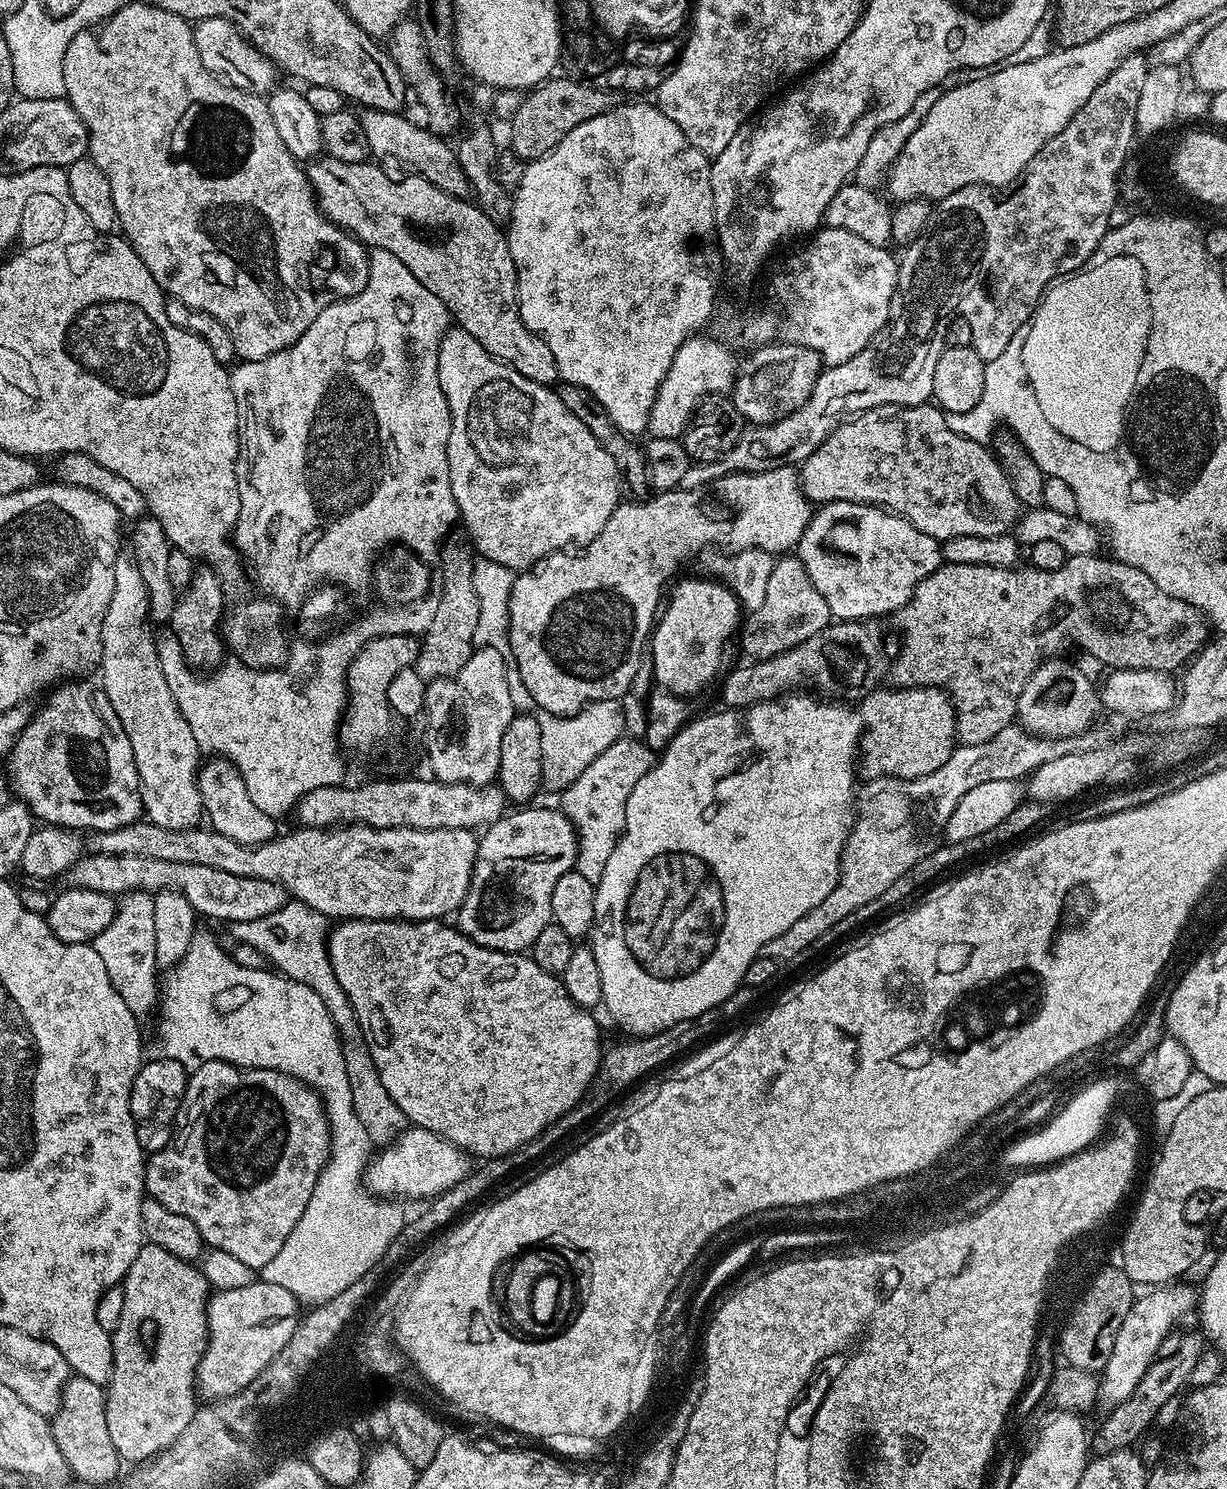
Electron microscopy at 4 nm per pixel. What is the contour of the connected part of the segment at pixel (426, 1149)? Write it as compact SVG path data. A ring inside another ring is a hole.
M409 1127L400 1132L381 1152L384 1153L381 1156L379 1153L371 1161L370 1171L366 1176L367 1189L380 1198L440 1198L446 1190L455 1188L470 1175L468 1153L460 1151L449 1140L443 1140L438 1134L425 1128Z

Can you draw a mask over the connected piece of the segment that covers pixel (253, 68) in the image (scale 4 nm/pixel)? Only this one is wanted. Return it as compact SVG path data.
M206 18L195 21L192 33L194 46L198 46L198 58L202 58L202 66L210 70L221 80L241 88L244 92L268 94L277 87L278 69L269 56L261 54L250 43L247 36L237 30L226 18Z

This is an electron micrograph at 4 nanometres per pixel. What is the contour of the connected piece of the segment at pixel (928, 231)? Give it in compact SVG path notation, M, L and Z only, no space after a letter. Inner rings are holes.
M968 208L968 212L944 212L940 220L931 214L923 234L907 245L900 256L892 314L882 331L866 348L854 354L854 358L825 367L809 400L800 409L781 415L777 424L764 424L754 429L753 445L745 443L733 448L726 457L733 469L765 472L767 468L781 467L784 461L803 461L807 453L822 446L825 438L845 418L887 404L914 406L932 400L934 371L943 352L948 308L956 298L954 294L960 278L966 278L966 282L972 280L970 290L976 288L976 292L970 294L970 312L976 312L976 316L992 316L992 312L980 312L980 264L984 264L992 240L984 236L984 220L980 220L976 212L980 212L980 208ZM934 298L938 298L937 303ZM933 305L936 305L936 314L934 310L928 310ZM939 313L946 319L932 320Z

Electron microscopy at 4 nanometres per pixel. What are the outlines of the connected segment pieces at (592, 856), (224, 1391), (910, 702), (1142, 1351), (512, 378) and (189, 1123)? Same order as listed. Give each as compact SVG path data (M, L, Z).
M623 736L604 750L568 788L561 791L560 810L571 821L577 833L575 871L596 885L602 878L607 859L623 836L626 804L638 782L653 767L656 754L641 739Z
M253 1282L250 1286L238 1286L238 1290L217 1291L208 1302L208 1345L196 1371L199 1395L213 1402L251 1389L259 1376L263 1376L278 1350L290 1342L294 1330L300 1327L300 1309L301 1302L283 1286Z
M887 686L888 688L880 688L877 692L872 692L865 698L864 704L868 707L868 716L866 712L866 731L861 735L859 755L862 757L862 772L865 777L877 778L883 776L892 776L896 780L917 780L926 774L934 774L934 770L938 770L938 766L942 766L942 762L946 762L950 758L950 754L954 751L954 741L956 740L956 711L952 705L952 700L941 688L898 688Z
M1173 1282L1167 1286L1156 1286L1145 1296L1137 1295L1132 1301L1130 1310L1126 1314L1126 1322L1122 1322L1122 1330L1118 1330L1118 1338L1114 1338L1114 1350L1110 1350L1110 1362L1106 1362L1104 1371L1099 1377L1100 1400L1108 1403L1108 1406L1115 1406L1130 1398L1134 1388L1141 1381L1143 1376L1149 1375L1152 1360L1157 1359L1157 1352L1162 1346L1163 1339L1174 1332L1176 1320L1180 1320L1188 1311L1195 1309L1198 1304L1198 1292L1195 1287L1184 1284L1188 1282Z
M458 326L449 327L444 333L438 346L438 382L442 386L442 394L446 394L446 402L450 410L450 435L452 448L448 448L448 456L452 456L452 494L456 503L459 519L468 526L472 535L471 543L481 557L501 564L513 570L528 570L548 559L553 552L571 549L573 546L583 546L595 538L598 530L610 522L610 514L622 502L622 481L620 473L614 466L614 458L610 458L608 451L586 430L586 426L562 402L559 391L549 385L539 384L514 370L501 360L494 359L487 350L477 342L466 330Z
M205 1060L199 1068L191 1069L188 1085L180 1103L180 1113L176 1115L176 1129L172 1131L170 1142L162 1150L151 1153L144 1166L144 1191L151 1199L162 1202L166 1210L190 1218L202 1234L209 1249L226 1254L246 1262L253 1270L262 1269L282 1249L283 1243L297 1225L307 1206L320 1172L329 1163L332 1148L332 1130L328 1126L328 1116L324 1113L324 1104L320 1096L293 1076L282 1074L278 1070L265 1068L238 1068L235 1064L226 1064L221 1060Z

